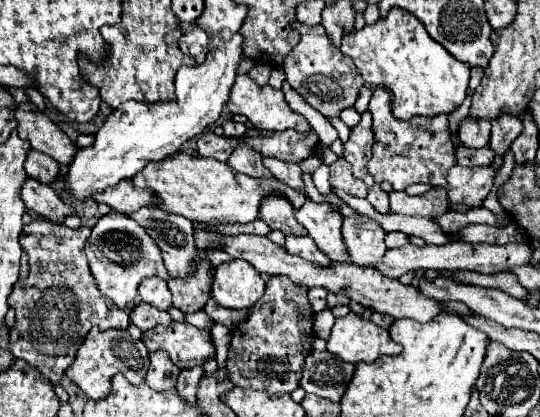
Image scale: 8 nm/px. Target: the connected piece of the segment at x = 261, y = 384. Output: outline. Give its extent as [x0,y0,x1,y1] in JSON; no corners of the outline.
[227,275,313,395]

